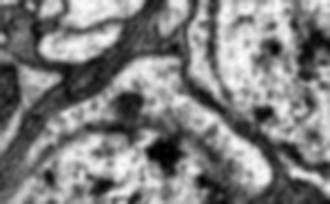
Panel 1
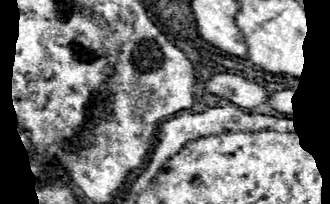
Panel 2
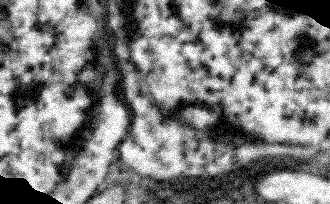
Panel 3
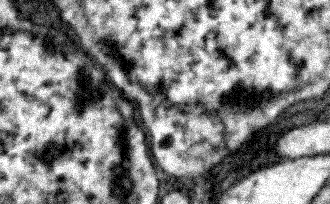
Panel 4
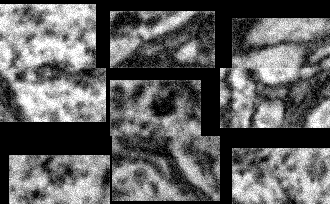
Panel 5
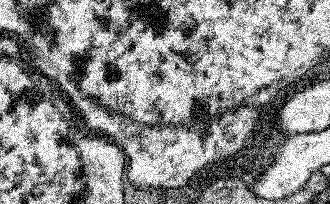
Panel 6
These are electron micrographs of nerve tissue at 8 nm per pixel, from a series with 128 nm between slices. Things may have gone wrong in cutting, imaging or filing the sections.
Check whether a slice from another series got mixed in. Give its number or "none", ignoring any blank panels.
none

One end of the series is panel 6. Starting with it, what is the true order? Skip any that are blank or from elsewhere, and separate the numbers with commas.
6, 3, 4, 5, 1, 2

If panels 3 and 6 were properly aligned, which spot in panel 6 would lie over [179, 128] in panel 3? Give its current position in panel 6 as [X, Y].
[162, 123]

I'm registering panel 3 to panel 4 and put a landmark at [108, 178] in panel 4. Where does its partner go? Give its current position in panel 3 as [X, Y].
[70, 133]

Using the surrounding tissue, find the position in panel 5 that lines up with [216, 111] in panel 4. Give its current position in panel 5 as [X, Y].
[88, 90]

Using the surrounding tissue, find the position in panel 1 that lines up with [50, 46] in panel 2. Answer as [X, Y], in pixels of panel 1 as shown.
[103, 202]

